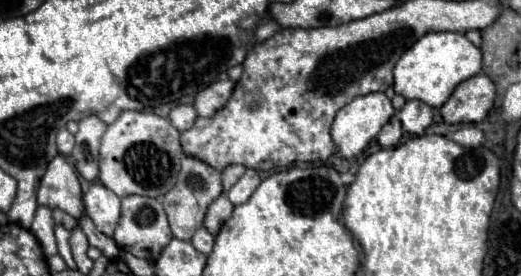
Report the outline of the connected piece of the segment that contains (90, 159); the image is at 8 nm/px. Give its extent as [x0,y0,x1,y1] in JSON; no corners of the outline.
[71,115,107,181]

